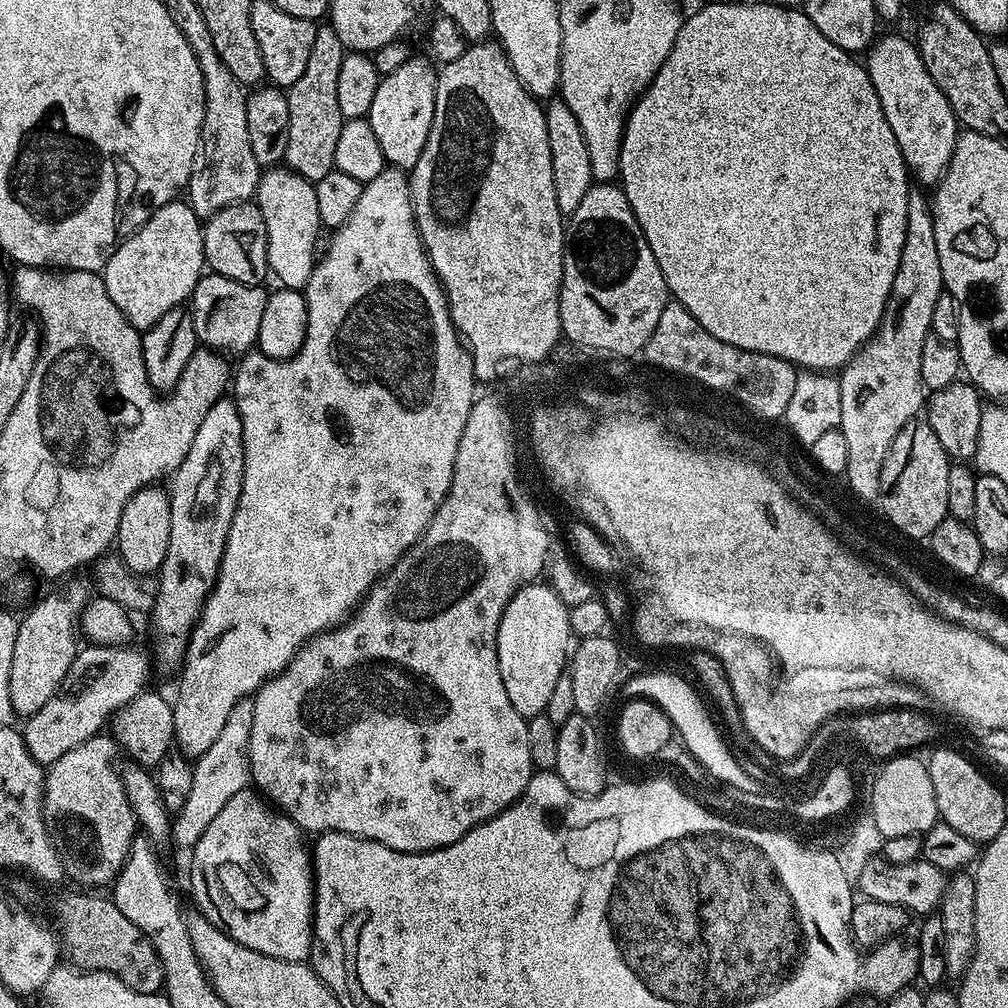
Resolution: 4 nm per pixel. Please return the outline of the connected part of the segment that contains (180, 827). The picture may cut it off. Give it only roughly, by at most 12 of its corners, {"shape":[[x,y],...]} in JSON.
{"shape":[[254,699],[238,702],[194,764],[172,840],[196,847],[249,787]]}

